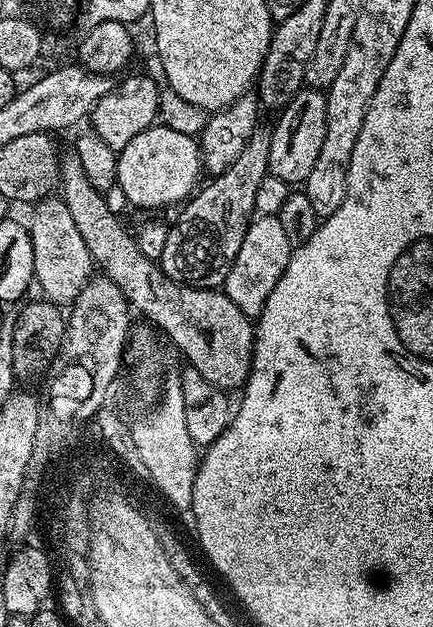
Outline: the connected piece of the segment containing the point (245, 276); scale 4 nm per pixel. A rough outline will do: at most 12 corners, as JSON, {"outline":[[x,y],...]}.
{"outline":[[256,216],[222,292],[258,318],[293,247],[278,216]]}

